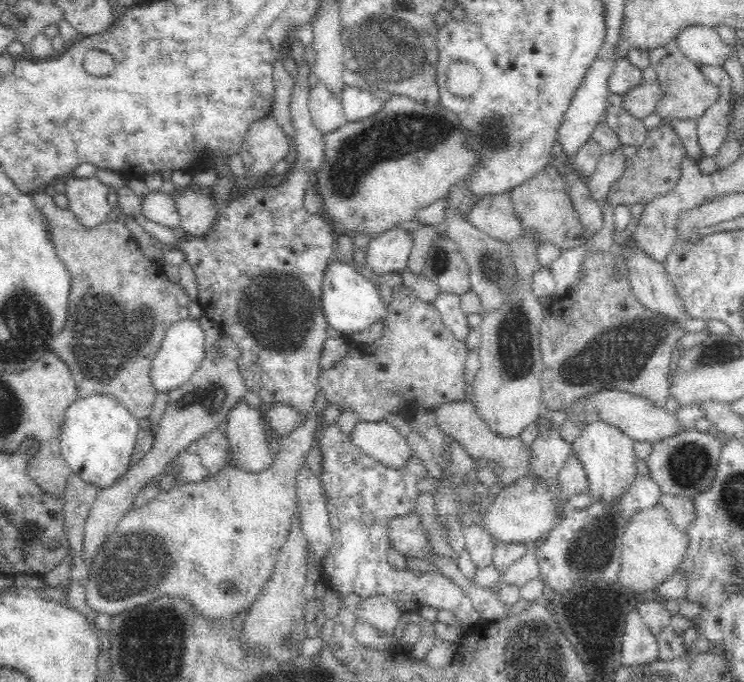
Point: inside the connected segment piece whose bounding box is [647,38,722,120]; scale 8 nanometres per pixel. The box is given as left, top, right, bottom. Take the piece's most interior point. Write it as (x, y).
(689, 95)

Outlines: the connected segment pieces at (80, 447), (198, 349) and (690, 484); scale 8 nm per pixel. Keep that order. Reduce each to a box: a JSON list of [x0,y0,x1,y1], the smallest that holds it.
[[60,392,140,489],[148,319,204,394],[644,427,724,497]]

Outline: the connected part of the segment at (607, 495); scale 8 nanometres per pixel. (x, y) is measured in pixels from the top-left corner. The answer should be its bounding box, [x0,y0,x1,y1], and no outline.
[573,417,635,502]

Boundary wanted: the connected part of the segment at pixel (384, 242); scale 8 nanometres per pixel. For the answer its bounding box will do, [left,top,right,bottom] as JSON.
[364,228,414,274]

